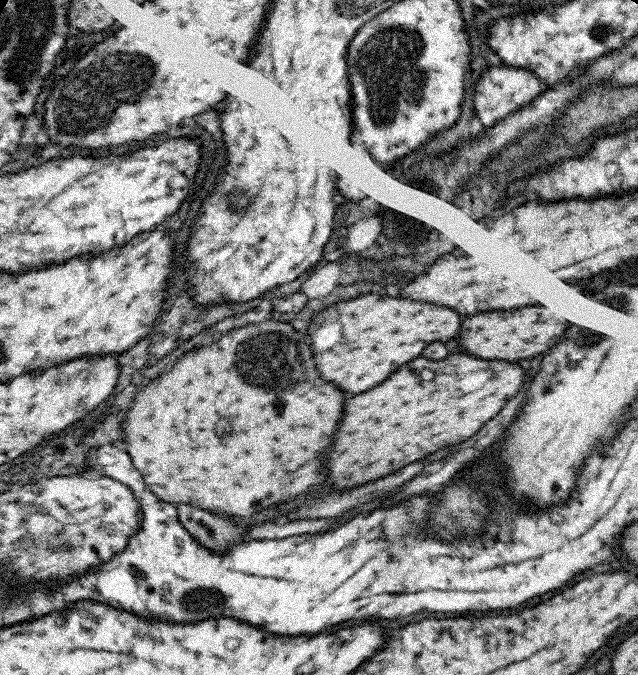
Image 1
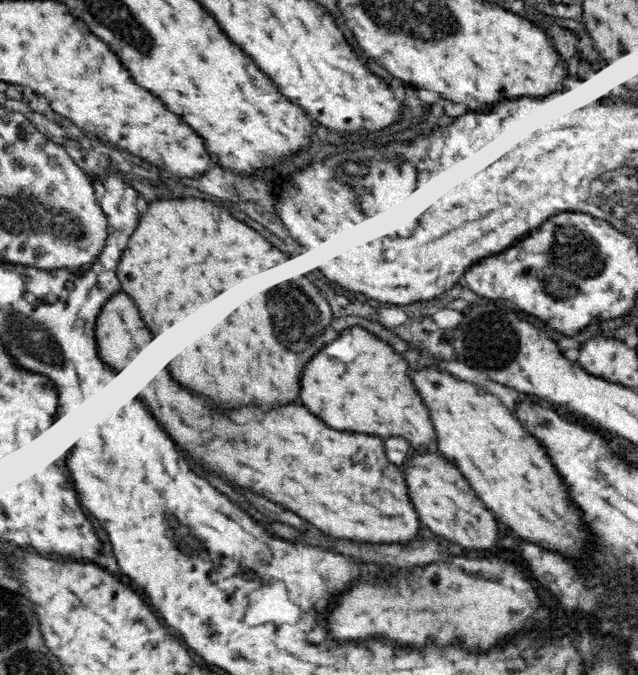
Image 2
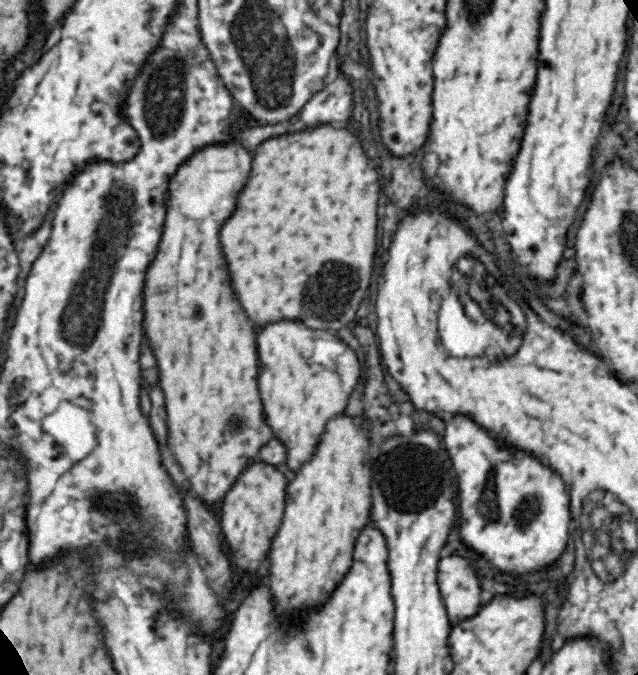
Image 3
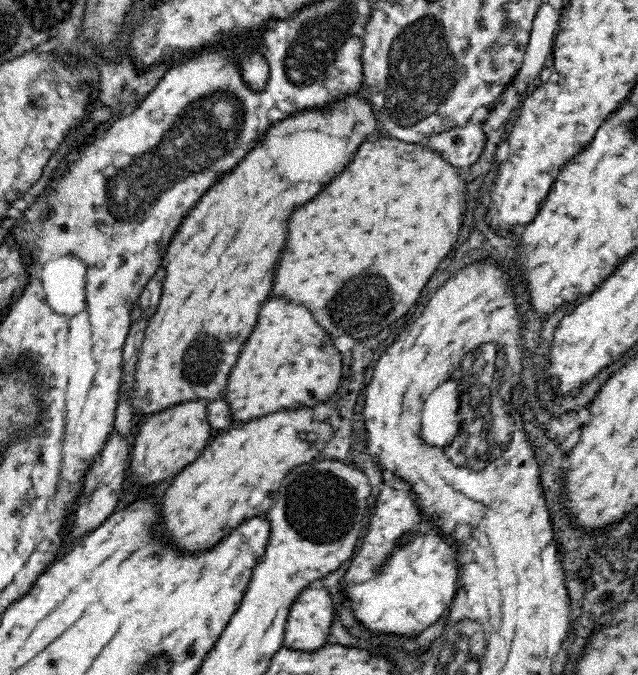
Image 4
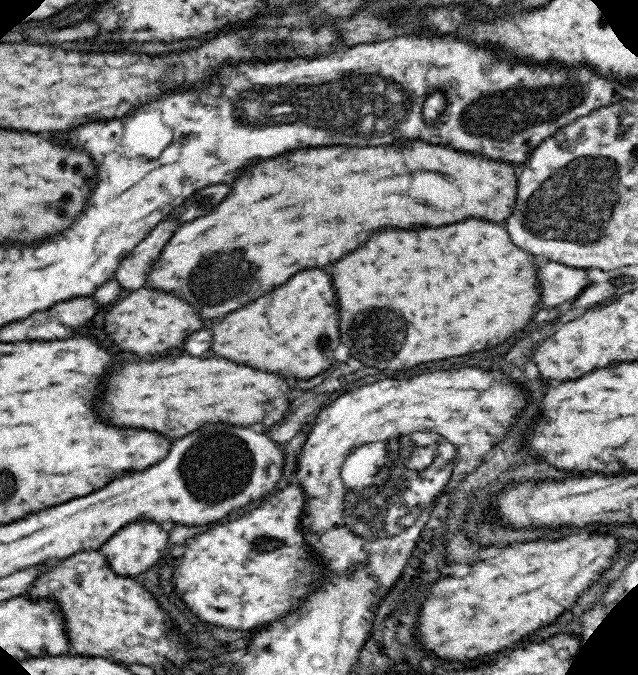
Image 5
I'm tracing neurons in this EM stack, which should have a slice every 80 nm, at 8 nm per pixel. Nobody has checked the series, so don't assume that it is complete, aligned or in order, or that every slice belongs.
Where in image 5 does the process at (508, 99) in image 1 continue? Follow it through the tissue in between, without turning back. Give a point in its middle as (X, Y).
(132, 549)

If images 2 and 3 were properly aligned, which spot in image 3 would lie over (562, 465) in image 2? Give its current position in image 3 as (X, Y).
(344, 600)

